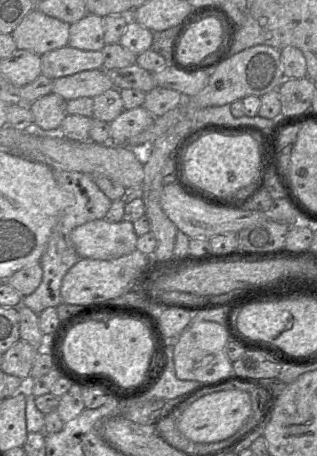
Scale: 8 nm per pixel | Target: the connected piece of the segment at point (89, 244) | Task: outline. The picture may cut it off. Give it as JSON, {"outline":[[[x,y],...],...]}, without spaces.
{"outline":[[[96,219],[71,232],[71,241],[80,258],[116,259],[137,249],[138,236],[130,221]]]}

